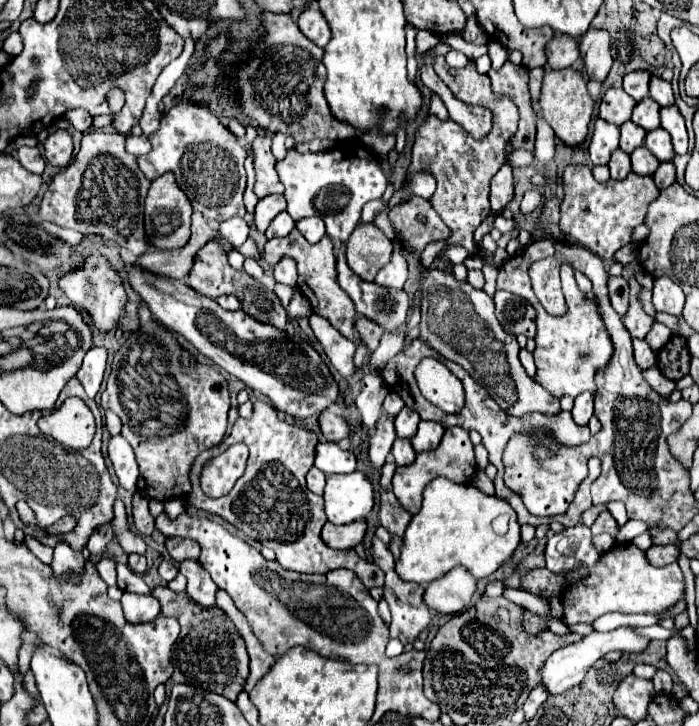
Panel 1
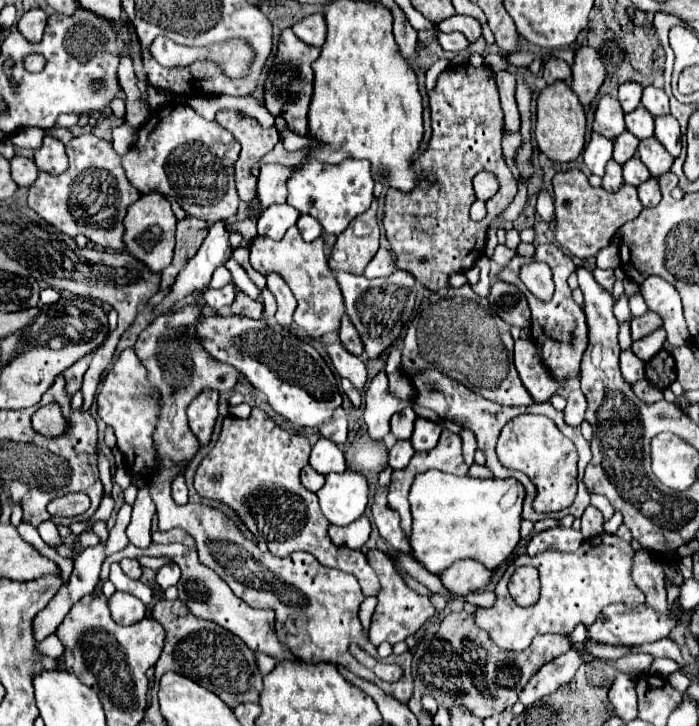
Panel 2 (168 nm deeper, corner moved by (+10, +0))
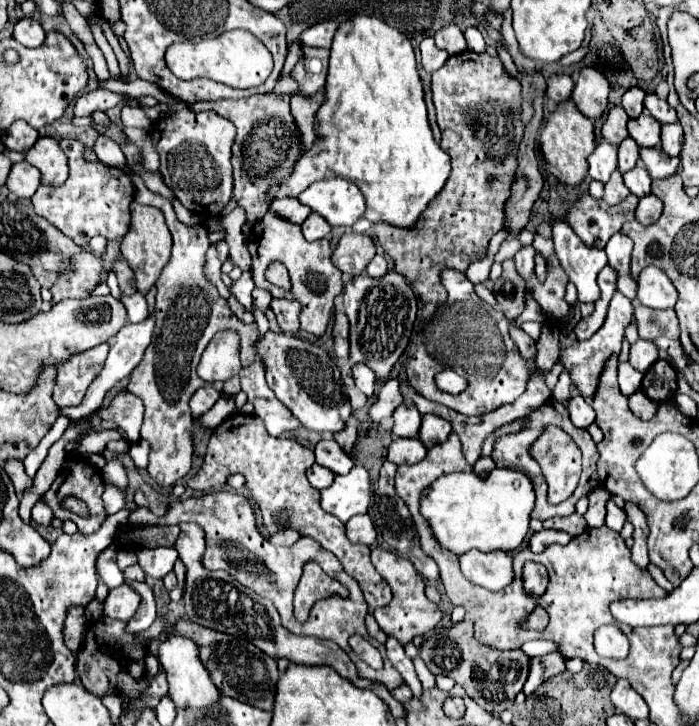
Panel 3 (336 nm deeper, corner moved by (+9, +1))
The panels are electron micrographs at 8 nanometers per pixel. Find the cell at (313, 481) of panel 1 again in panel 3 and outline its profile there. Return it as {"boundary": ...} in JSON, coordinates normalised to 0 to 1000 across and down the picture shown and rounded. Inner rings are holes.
{"boundary":[[[454,638],[439,649],[439,657],[442,657],[442,665],[451,671],[451,674],[468,674],[476,660],[479,660],[479,652],[474,652],[468,643],[456,643]]]}

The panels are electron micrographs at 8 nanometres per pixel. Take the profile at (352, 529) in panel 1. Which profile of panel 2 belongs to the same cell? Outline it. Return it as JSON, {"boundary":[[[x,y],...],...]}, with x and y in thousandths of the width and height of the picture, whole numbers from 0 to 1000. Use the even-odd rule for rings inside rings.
{"boundary":[[[524,711],[518,716],[506,716],[506,722],[498,722],[495,727],[472,725],[469,738],[478,752],[495,752],[495,755],[518,755],[529,738],[529,719]]]}

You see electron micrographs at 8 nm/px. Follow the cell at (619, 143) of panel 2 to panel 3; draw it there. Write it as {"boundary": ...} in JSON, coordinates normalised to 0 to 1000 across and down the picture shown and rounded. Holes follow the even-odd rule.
{"boundary":[[[897,189],[886,200],[886,230],[883,233],[888,238],[897,238],[911,227],[911,219],[914,219],[914,200],[903,189]]]}

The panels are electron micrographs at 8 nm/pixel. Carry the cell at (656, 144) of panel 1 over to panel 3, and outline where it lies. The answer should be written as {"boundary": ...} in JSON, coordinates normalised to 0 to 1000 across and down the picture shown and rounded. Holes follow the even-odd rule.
{"boundary":[[[943,202],[917,205],[917,222],[923,225],[931,247],[951,247],[971,236],[971,216],[957,216]]]}

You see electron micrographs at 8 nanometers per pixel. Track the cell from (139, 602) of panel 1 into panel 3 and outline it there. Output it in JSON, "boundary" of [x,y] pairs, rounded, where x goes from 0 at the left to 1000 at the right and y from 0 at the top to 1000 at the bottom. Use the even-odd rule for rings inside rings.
{"boundary":[[[176,803],[173,809],[156,814],[156,820],[147,831],[147,839],[150,839],[147,844],[150,844],[150,850],[182,855],[196,842],[199,828],[202,828],[199,817],[185,803]]]}

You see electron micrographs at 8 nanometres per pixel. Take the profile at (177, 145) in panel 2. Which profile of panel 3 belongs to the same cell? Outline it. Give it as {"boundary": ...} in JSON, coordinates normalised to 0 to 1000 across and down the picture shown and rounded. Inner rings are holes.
{"boundary":[[[273,150],[256,153],[256,158],[245,158],[245,164],[233,164],[233,169],[219,172],[222,202],[227,202],[230,213],[230,244],[236,255],[253,269],[253,274],[285,299],[313,299],[319,285],[333,271],[333,244],[330,244],[330,200],[336,191],[336,172],[322,161],[293,153],[279,158]]]}

